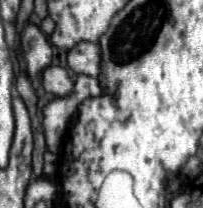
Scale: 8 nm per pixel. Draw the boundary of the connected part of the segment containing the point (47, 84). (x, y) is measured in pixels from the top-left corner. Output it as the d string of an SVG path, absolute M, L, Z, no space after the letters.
M49 66L43 72L43 88L55 96L67 96L73 90L73 78L69 70L61 66Z

